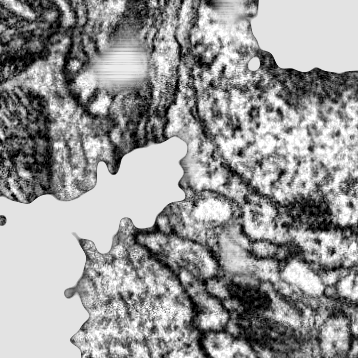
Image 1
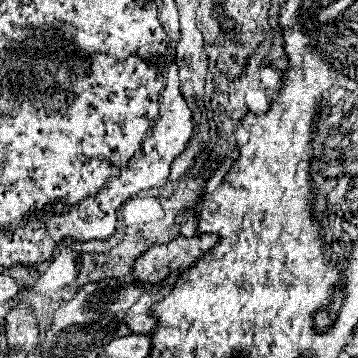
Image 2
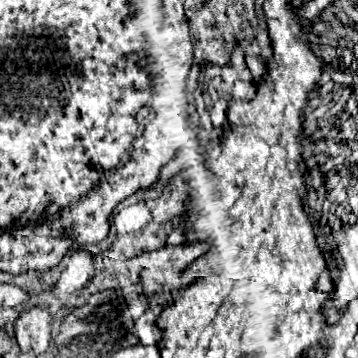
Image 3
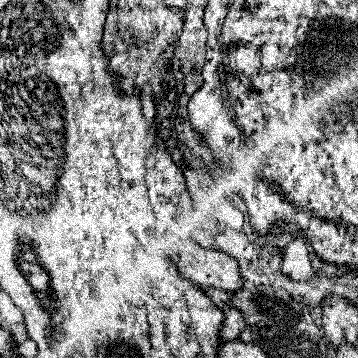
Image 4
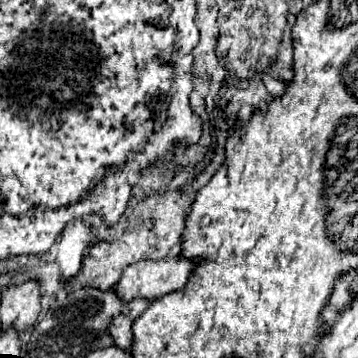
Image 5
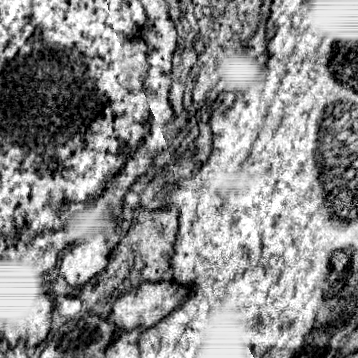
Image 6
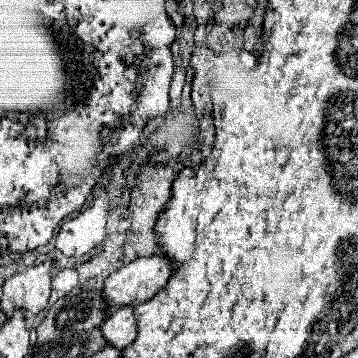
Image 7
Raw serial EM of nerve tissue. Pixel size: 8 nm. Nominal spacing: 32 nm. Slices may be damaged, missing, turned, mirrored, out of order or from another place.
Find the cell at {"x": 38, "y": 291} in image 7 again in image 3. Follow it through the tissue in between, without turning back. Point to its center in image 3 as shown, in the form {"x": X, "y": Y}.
{"x": 34, "y": 329}

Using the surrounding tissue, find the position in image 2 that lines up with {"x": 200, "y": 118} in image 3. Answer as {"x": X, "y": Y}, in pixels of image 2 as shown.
{"x": 213, "y": 126}

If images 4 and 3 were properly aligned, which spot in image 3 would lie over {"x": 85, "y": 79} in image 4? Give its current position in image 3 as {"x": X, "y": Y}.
{"x": 282, "y": 82}

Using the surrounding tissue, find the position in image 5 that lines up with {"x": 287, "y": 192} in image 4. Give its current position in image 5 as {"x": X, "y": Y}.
{"x": 86, "y": 192}

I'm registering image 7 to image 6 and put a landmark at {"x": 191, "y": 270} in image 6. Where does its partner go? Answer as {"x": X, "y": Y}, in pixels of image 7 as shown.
{"x": 188, "y": 241}

